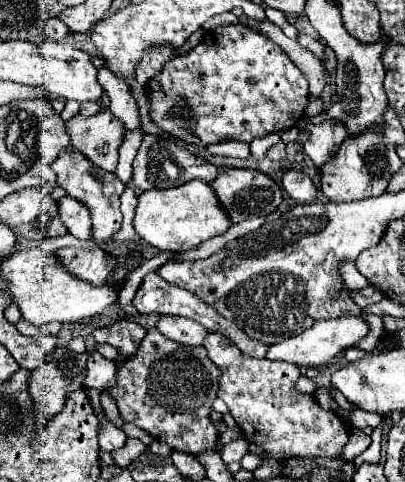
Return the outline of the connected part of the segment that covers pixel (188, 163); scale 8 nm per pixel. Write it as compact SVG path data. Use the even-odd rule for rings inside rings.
M145 135L141 149L137 151L137 157L133 161L133 179L131 183L139 189L171 189L171 187L179 187L185 185L191 179L201 179L201 181L213 181L213 177L219 175L219 169L193 155L189 149L163 149L163 143L159 141L157 135Z

